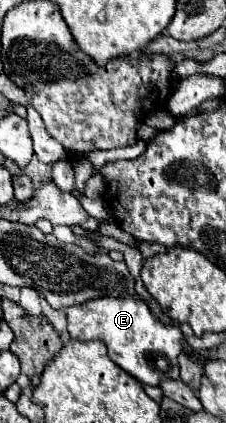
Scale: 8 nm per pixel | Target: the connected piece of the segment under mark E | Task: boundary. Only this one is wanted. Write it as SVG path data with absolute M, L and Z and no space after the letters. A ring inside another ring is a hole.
M133 295L89 299L85 303L67 307L65 313L67 331L71 337L79 341L103 341L115 365L119 365L139 383L157 385L161 379L179 379L177 355L183 351L183 331L179 325L163 325L151 315L147 305L137 301Z

